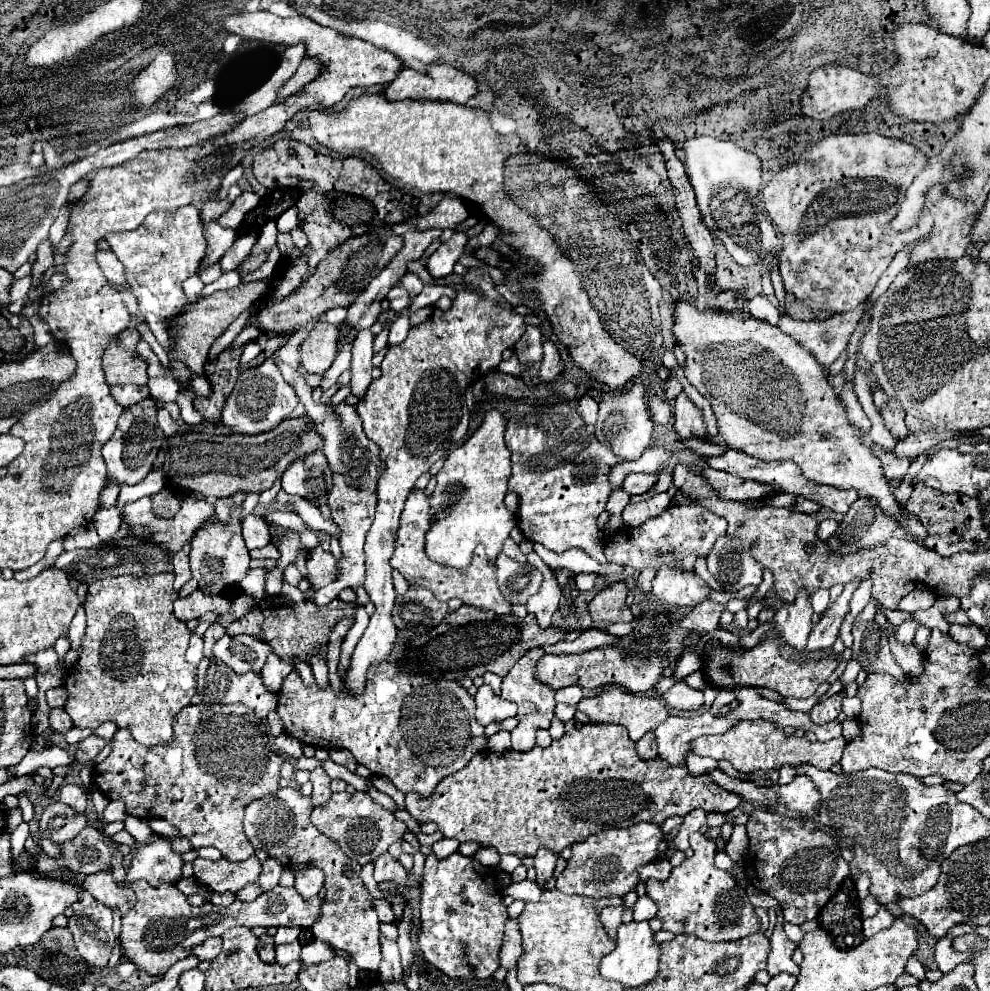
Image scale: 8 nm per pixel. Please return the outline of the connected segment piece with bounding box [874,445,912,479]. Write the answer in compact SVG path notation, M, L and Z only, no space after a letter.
M880 445L874 447L874 455L880 459L884 475L888 479L900 479L900 477L904 477L906 471L908 471L908 467L910 467L910 463L912 463L910 457L896 457L894 451L886 451Z

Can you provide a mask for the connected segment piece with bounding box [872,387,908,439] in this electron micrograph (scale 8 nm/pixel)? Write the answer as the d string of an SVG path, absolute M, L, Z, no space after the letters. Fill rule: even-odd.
M880 387L874 389L872 397L874 397L874 405L876 405L878 411L882 413L886 425L890 427L890 431L892 431L894 435L898 435L900 439L904 439L904 437L908 435L908 429L906 429L906 425L904 425L904 409L902 409L902 405L898 403L898 399L888 397Z

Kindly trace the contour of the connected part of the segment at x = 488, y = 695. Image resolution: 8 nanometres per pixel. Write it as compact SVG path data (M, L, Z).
M482 685L478 689L474 701L476 701L476 719L484 727L490 725L492 721L504 721L508 717L516 717L516 703L494 695L488 685Z

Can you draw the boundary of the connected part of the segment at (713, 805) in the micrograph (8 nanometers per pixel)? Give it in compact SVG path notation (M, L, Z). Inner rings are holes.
M592 723L592 725L582 725L582 727L574 727L570 731L564 733L562 739L558 741L552 741L550 747L542 749L542 747L534 747L532 751L526 751L526 753L520 753L520 751L504 751L504 753L494 753L494 751L480 751L472 763L468 763L468 767L464 771L458 771L458 773L452 773L448 775L446 779L442 779L438 783L438 787L434 789L434 793L428 797L428 799L420 799L418 795L412 795L408 793L406 795L406 811L420 823L426 823L426 821L434 821L438 823L440 831L444 833L444 837L452 837L452 839L458 839L458 841L478 841L482 843L482 847L494 847L498 853L514 853L514 855L536 855L536 849L540 845L548 847L548 849L554 849L556 853L560 853L564 847L570 847L574 845L576 841L584 841L588 835L592 833L598 833L598 831L606 831L606 829L612 829L612 827L628 827L628 825L636 825L640 821L648 821L648 823L656 823L656 825L662 825L668 817L674 817L674 815L688 815L688 811L692 809L704 809L708 813L728 813L732 811L738 803L740 803L740 795L734 795L730 791L724 791L720 785L714 783L714 779L710 775L698 775L694 777L686 765L670 765L666 763L664 759L656 757L656 759L650 759L650 761L644 761L638 753L636 753L636 743L628 737L628 731L620 725L598 725L598 723Z

